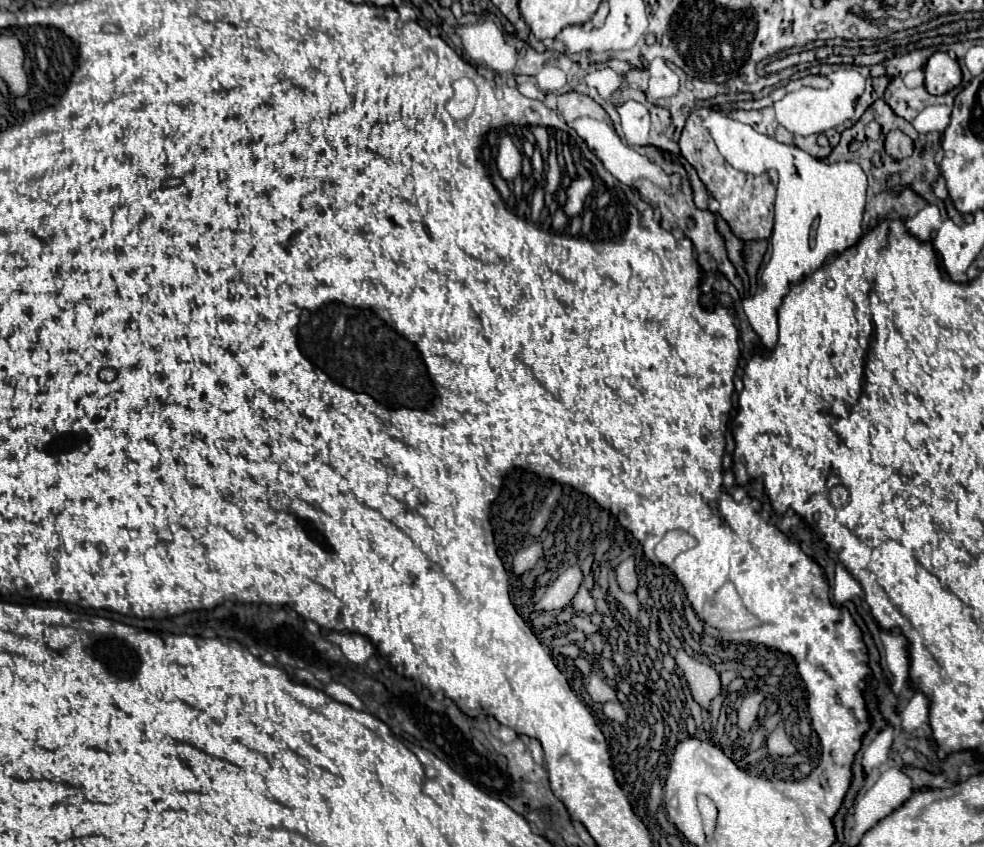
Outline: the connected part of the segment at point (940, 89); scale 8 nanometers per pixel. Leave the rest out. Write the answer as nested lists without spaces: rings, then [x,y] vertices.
[[[934,52],[924,66],[924,74],[926,74],[924,86],[930,94],[946,94],[948,90],[956,88],[962,82],[958,62],[952,60],[946,52]]]

